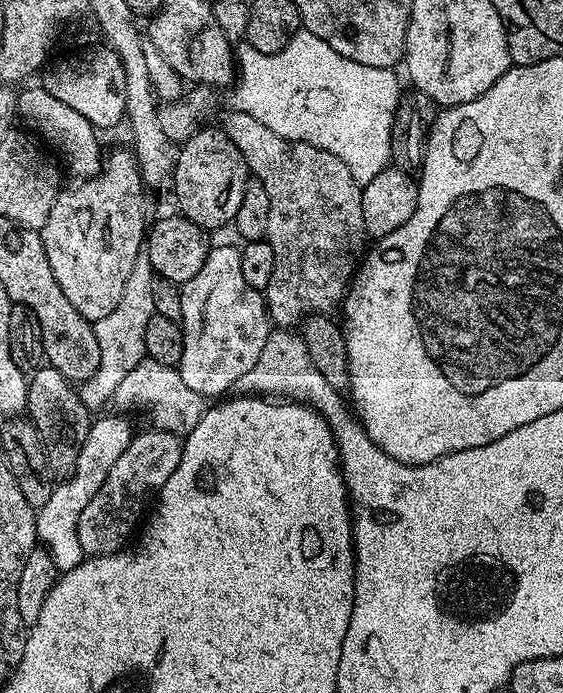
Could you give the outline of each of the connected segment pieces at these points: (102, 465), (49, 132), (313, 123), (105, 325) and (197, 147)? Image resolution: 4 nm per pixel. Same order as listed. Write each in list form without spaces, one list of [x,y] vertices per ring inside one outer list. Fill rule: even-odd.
[[[127,415],[100,416],[93,419],[90,434],[86,434],[86,442],[82,442],[82,450],[78,452],[78,462],[70,475],[63,477],[53,487],[46,506],[36,509],[36,539],[52,557],[54,566],[61,573],[69,572],[86,558],[82,550],[82,542],[78,542],[78,518],[82,518],[82,510],[86,510],[90,498],[102,490],[102,482],[106,482],[106,474],[114,467],[114,462],[122,458],[122,450],[130,446],[134,435],[134,427],[127,420]]]
[[[36,84],[17,93],[17,115],[24,119],[62,156],[67,168],[76,178],[96,176],[103,167],[104,152],[100,150],[98,132],[82,117],[78,110],[71,109],[50,94],[43,85]]]
[[[301,30],[294,34],[294,38],[290,38],[288,45],[278,54],[262,54],[246,42],[239,45],[238,79],[230,88],[231,107],[235,111],[250,114],[250,118],[258,118],[262,126],[274,130],[274,134],[282,138],[306,142],[334,154],[334,158],[342,158],[354,182],[363,186],[390,164],[392,123],[402,95],[396,74],[391,68],[350,62],[350,58],[342,58],[342,54],[326,46],[326,42],[314,34]]]
[[[142,250],[134,262],[134,270],[130,270],[130,278],[124,287],[122,298],[106,318],[95,321],[94,327],[98,338],[100,351],[100,368],[96,375],[79,385],[78,391],[82,402],[90,410],[100,410],[104,403],[111,401],[116,395],[118,386],[140,360],[145,359],[146,353],[146,322],[150,322],[154,310],[154,286],[152,277],[154,273],[150,266],[147,251]]]
[[[219,127],[204,128],[193,132],[190,139],[183,141],[175,153],[175,167],[172,170],[171,191],[176,191],[176,204],[179,215],[190,218],[198,227],[205,230],[220,228],[223,224],[231,225],[238,214],[238,206],[242,206],[242,190],[246,190],[246,182],[250,173],[242,154],[238,154],[238,146],[230,142],[230,138]]]

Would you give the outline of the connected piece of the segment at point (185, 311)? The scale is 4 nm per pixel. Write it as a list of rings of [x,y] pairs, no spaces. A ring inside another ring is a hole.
[[[220,244],[217,248],[216,245],[209,247],[202,270],[182,285],[180,293],[182,314],[179,323],[184,330],[184,349],[178,367],[182,382],[199,396],[223,397],[239,385],[242,374],[254,367],[258,354],[262,354],[262,346],[266,346],[270,321],[263,291],[250,286],[242,275],[240,248]]]

